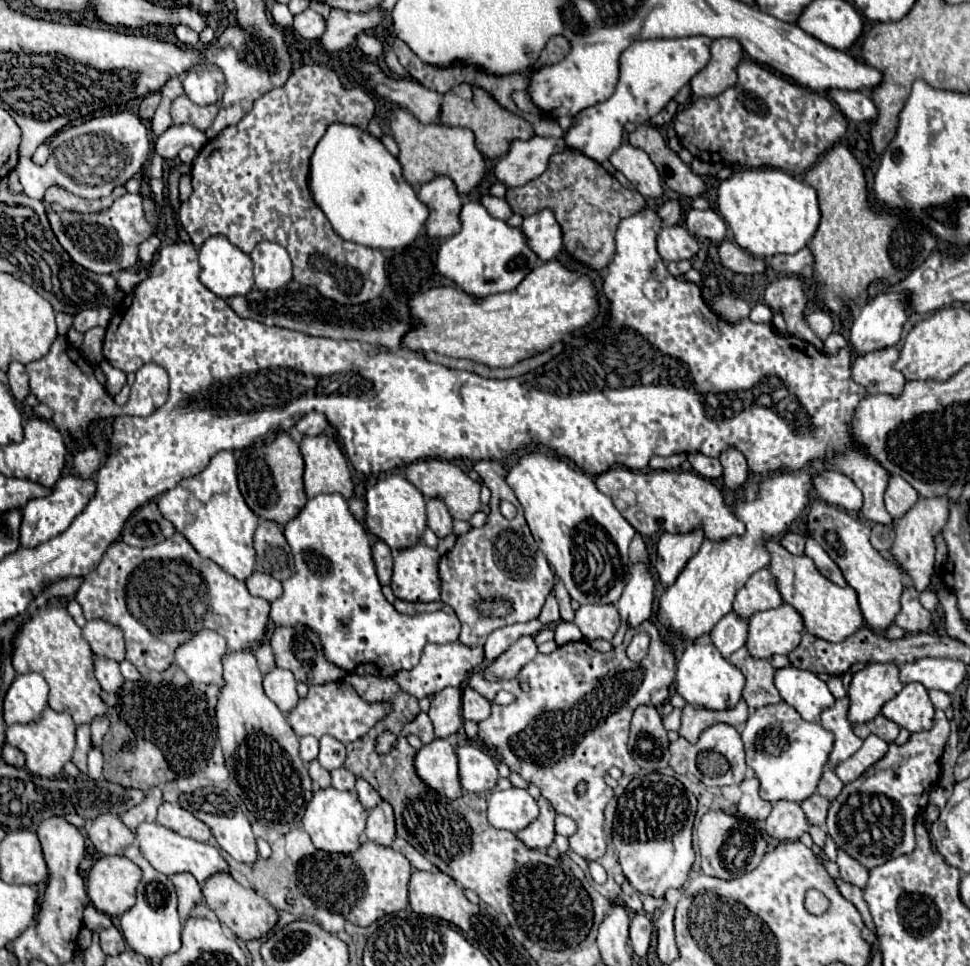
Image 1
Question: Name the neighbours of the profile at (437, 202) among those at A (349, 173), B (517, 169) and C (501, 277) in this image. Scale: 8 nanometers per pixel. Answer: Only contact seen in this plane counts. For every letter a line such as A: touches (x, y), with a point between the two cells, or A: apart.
A: touches (426, 206)
B: apart
C: touches (460, 222)

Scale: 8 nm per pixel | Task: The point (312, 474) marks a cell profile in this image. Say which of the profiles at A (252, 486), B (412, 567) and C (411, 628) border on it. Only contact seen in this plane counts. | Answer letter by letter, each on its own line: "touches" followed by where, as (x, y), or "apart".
A: touches (303, 468)
B: apart
C: touches (330, 492)

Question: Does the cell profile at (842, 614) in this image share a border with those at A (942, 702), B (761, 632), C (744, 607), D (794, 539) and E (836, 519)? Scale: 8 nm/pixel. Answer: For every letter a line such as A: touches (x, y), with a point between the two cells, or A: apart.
A: apart
B: touches (798, 612)
C: touches (776, 584)
D: touches (787, 550)
E: touches (858, 603)

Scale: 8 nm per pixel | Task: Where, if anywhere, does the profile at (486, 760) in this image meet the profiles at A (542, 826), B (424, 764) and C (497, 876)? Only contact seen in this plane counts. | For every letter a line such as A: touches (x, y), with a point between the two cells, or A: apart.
A: apart
B: touches (458, 769)
C: touches (474, 792)

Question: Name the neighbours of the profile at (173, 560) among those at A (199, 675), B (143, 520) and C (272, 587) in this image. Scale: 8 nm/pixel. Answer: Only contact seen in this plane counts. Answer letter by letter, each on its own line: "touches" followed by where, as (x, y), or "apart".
A: touches (195, 633)
B: touches (147, 546)
C: touches (255, 595)

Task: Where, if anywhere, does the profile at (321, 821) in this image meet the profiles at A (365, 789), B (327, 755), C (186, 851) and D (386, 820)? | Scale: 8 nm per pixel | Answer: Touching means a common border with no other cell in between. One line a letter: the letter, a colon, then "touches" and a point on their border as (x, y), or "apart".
A: touches (361, 802)
B: apart
C: apart
D: touches (365, 823)

